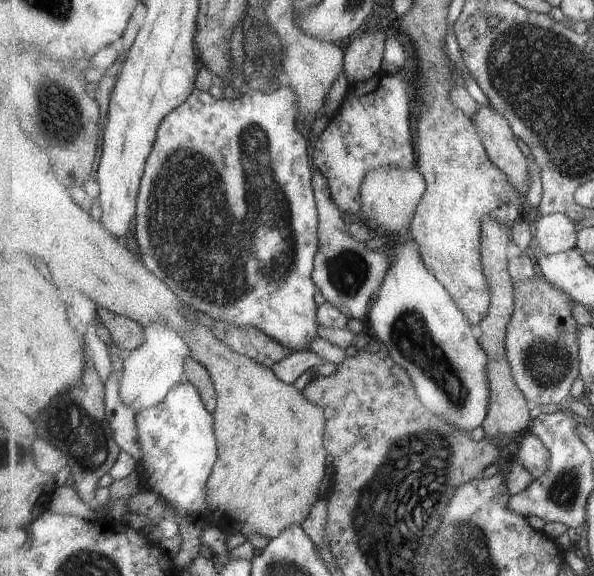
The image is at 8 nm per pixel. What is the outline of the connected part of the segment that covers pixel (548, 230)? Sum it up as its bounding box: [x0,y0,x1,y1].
[533,214,578,254]

